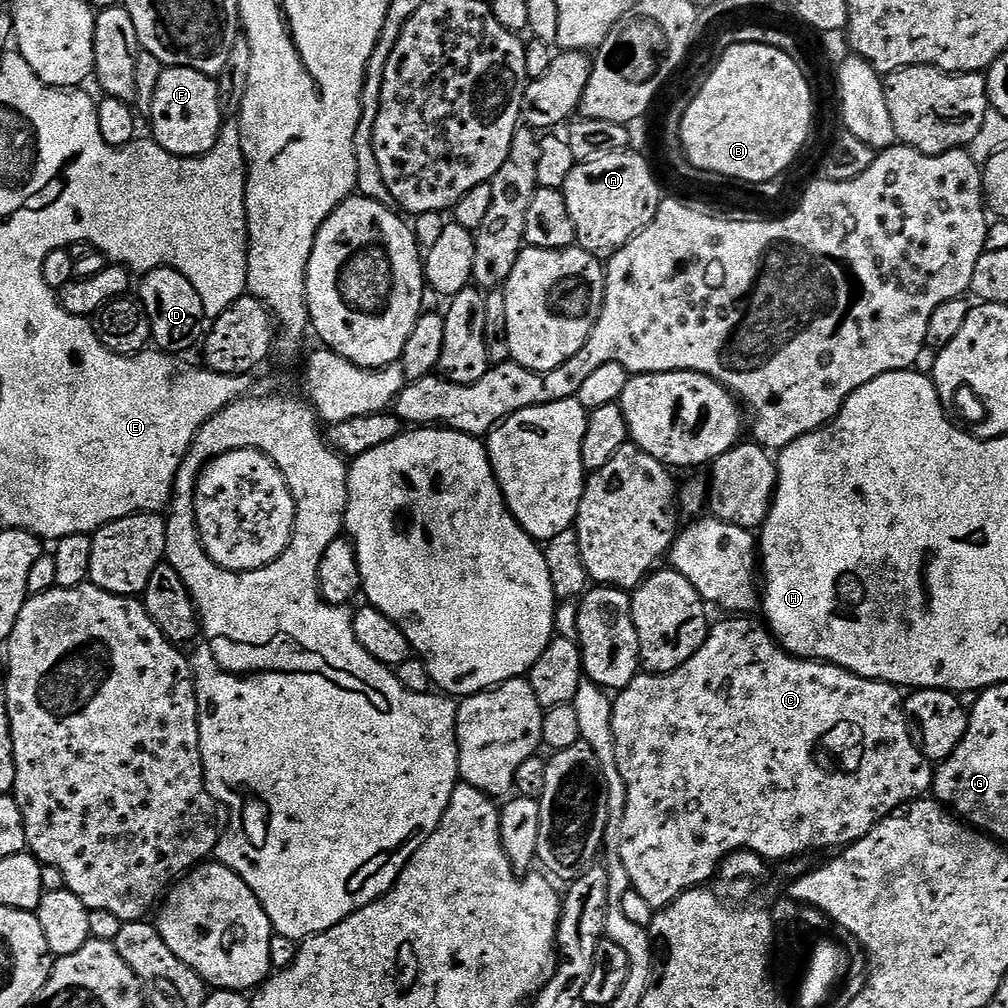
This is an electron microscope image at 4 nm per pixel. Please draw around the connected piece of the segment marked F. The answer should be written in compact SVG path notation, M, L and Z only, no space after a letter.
M165 67L158 78L150 113L157 144L175 156L205 156L220 136L220 88L211 76L193 68Z

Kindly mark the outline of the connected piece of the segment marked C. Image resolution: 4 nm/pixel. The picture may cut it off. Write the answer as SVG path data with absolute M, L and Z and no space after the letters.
M752 618L724 619L728 620L721 624L713 623L709 627L701 648L688 661L670 673L637 674L626 687L619 689L612 702L614 754L622 782L626 786L626 810L620 819L618 841L620 861L622 866L626 866L630 888L655 910L672 904L692 888L707 885L708 879L717 875L724 857L731 852L757 852L765 861L772 862L800 858L805 855L803 852L812 852L815 848L839 849L855 844L897 808L921 799L932 787L933 765L912 740L908 720L904 716L902 692L897 685L888 684L885 680L867 680L864 676L855 676L836 664L791 656L777 644L776 637L763 623L755 624L748 620Z

